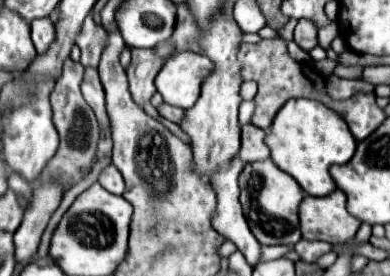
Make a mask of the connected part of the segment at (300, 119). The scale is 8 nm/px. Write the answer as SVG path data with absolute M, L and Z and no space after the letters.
M309 99L287 101L275 117L273 129L265 137L265 143L271 149L273 163L281 171L289 173L301 185L301 189L313 197L325 197L337 189L329 175L329 167L347 163L357 147L347 123L329 107Z

